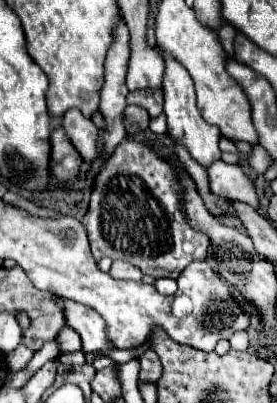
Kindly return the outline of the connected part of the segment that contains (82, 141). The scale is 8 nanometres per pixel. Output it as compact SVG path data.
M72 108L66 112L62 126L64 126L70 142L74 144L74 148L84 158L84 162L90 164L98 156L98 138L100 138L100 132L94 126L94 122L84 118L82 112L78 112L76 108Z

